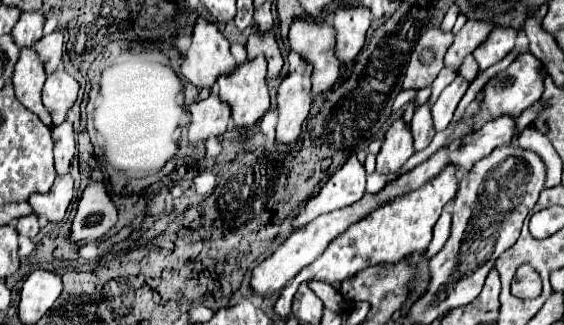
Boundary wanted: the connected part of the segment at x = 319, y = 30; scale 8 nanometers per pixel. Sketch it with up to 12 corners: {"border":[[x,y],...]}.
{"border":[[295,17],[291,49],[313,63],[313,93],[339,77],[335,29]]}

